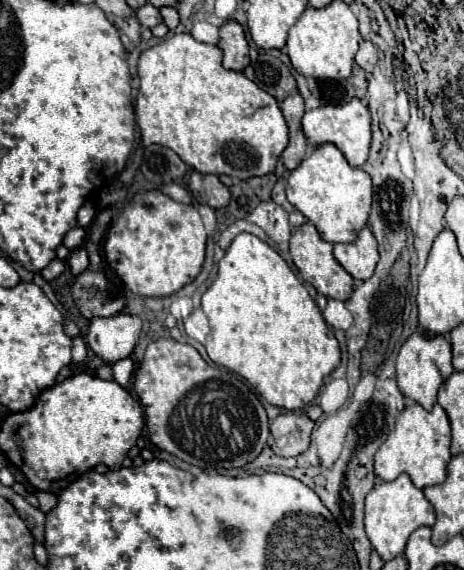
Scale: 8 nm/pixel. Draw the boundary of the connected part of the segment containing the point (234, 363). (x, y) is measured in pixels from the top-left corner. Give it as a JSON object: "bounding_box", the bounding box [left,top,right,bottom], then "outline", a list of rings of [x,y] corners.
{"bounding_box":[201,234,341,410],"outline":[[[239,234],[219,260],[215,282],[201,298],[211,332],[205,350],[215,364],[241,374],[273,406],[305,410],[323,378],[341,362],[339,344],[287,262],[253,234]]]}

